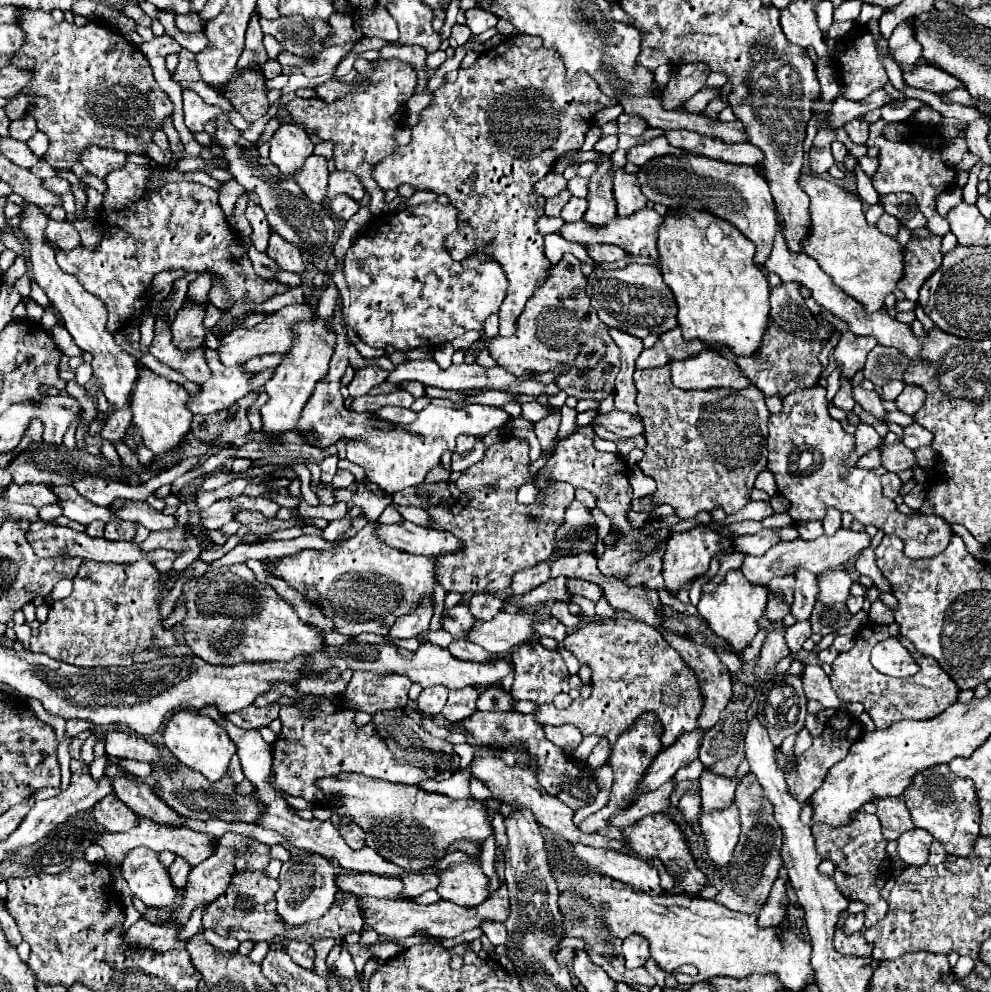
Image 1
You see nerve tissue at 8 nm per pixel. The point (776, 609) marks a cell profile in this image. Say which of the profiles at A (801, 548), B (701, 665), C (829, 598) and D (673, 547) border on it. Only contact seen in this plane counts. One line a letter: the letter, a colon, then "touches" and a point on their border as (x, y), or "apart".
A: touches (779, 576)
B: apart
C: apart
D: apart

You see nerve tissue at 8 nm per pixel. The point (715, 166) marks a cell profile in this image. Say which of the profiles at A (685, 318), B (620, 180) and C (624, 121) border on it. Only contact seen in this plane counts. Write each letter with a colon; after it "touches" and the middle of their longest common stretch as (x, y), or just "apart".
A: touches (729, 223)
B: touches (640, 187)
C: apart

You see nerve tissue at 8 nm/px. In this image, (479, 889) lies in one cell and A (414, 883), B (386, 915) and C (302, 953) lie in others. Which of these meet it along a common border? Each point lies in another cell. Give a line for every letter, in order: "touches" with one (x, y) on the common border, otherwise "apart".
A: touches (438, 880)
B: touches (463, 905)
C: apart

